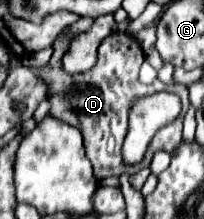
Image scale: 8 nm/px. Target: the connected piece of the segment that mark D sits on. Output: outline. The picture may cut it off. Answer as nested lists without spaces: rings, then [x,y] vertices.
[[[116,31],[102,41],[102,45],[98,49],[98,63],[90,71],[78,73],[78,75],[68,75],[62,71],[62,65],[60,65],[60,59],[62,59],[68,43],[70,43],[70,37],[60,35],[56,39],[54,55],[46,67],[38,69],[38,77],[50,83],[50,93],[48,93],[50,101],[52,101],[50,115],[54,115],[70,125],[76,125],[82,131],[84,143],[86,143],[86,153],[88,153],[88,159],[94,167],[94,177],[98,181],[102,181],[110,175],[120,177],[124,171],[128,175],[132,175],[132,173],[138,173],[140,169],[148,167],[152,161],[152,155],[158,149],[168,151],[168,153],[174,151],[174,147],[182,139],[182,115],[176,121],[172,121],[170,125],[162,127],[154,135],[154,139],[150,141],[150,149],[140,163],[134,163],[134,165],[124,163],[122,161],[122,143],[128,133],[128,113],[134,107],[136,97],[148,97],[158,91],[176,93],[182,99],[182,103],[186,105],[188,103],[188,87],[182,87],[178,83],[164,85],[160,81],[154,81],[150,85],[140,83],[138,81],[138,49],[142,49],[142,47],[134,37],[130,37],[122,31]]]

